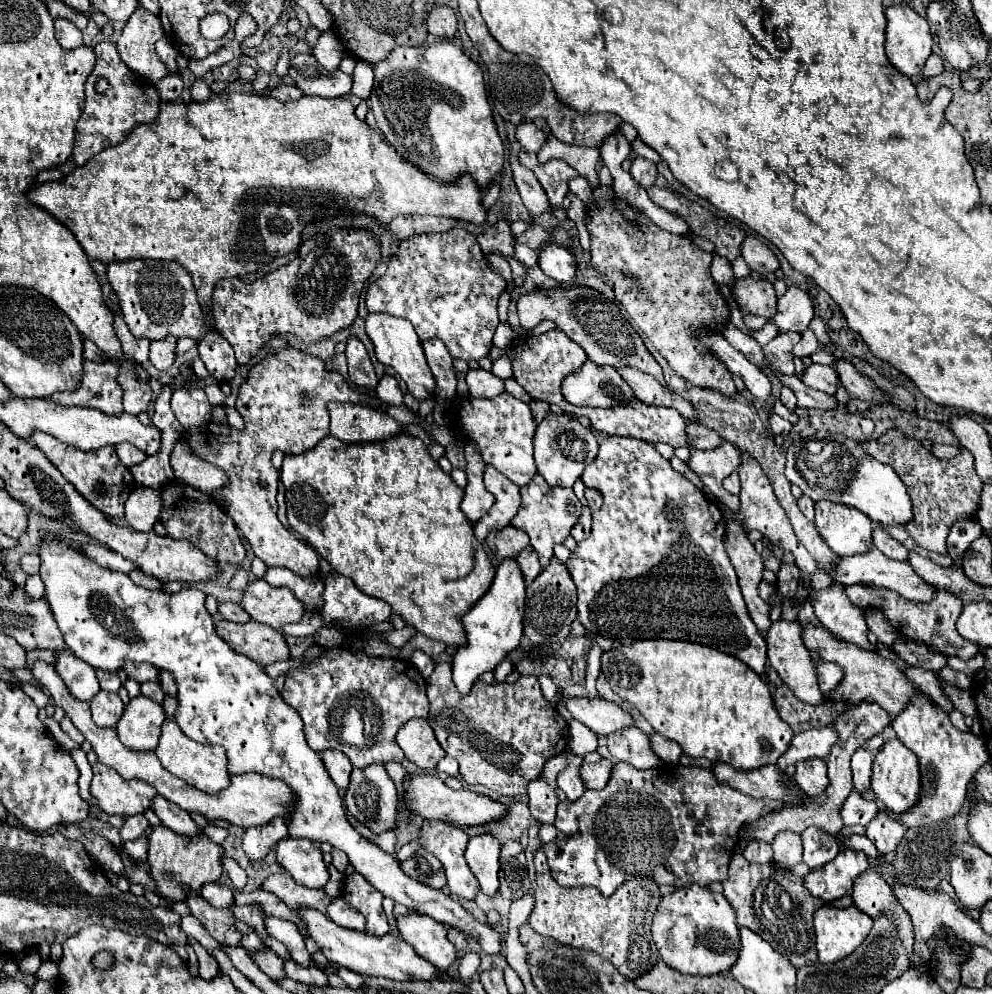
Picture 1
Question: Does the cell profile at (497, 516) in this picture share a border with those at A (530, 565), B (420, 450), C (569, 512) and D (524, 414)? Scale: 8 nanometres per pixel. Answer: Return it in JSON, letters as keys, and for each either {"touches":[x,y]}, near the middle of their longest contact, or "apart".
{"A":"apart","B":{"touches":[476,537]},"C":{"touches":[518,507]},"D":{"touches":[504,475]}}

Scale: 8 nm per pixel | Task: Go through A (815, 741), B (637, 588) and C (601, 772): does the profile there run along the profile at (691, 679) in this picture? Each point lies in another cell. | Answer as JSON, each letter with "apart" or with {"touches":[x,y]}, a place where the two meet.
{"A":{"touches":[786,751]},"B":{"touches":[700,644]},"C":"apart"}

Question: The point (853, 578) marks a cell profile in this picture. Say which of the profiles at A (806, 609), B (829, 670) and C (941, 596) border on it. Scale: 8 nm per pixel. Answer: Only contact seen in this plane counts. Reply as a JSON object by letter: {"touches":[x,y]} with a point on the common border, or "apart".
{"A":"apart","B":"apart","C":{"touches":[894,592]}}

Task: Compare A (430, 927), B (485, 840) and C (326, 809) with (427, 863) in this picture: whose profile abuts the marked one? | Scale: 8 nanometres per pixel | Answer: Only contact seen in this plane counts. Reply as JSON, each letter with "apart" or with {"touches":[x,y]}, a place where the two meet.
{"A":"apart","B":"apart","C":{"touches":[417,880]}}

